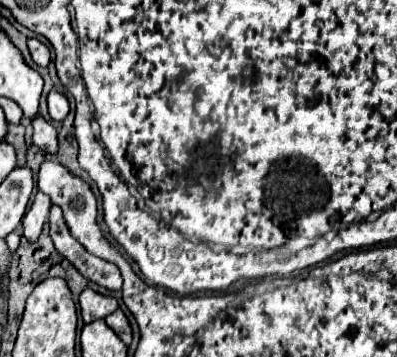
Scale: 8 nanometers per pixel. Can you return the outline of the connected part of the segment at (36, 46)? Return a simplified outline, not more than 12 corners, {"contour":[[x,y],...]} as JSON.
{"contour":[[27,39],[31,59],[49,65],[49,49],[39,39]]}

